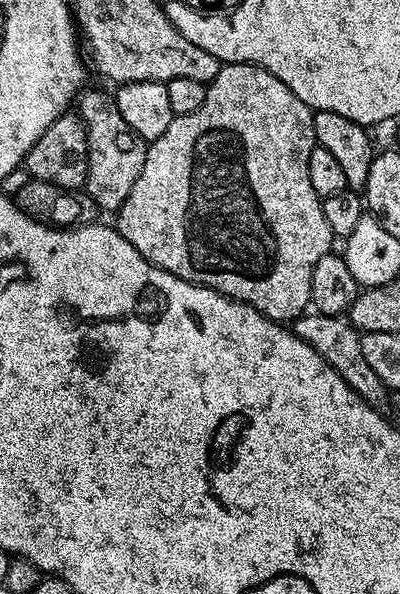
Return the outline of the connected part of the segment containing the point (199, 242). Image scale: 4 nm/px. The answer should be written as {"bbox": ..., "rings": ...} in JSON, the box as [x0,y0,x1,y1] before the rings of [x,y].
{"bbox":[118,64,334,320],"rings":[[[222,64],[216,78],[206,85],[206,97],[200,110],[196,110],[196,114],[175,116],[168,130],[160,134],[160,138],[149,141],[144,170],[140,170],[140,178],[136,178],[128,198],[124,198],[124,202],[118,207],[118,232],[128,238],[128,242],[132,242],[132,246],[136,246],[140,254],[144,254],[148,263],[155,264],[157,268],[168,270],[193,284],[216,290],[232,300],[250,304],[270,320],[297,320],[311,307],[312,270],[316,270],[316,262],[320,262],[320,258],[324,258],[324,254],[330,251],[330,243],[334,237],[324,219],[322,197],[316,194],[316,190],[312,190],[312,178],[308,175],[308,158],[316,146],[314,114],[315,109],[300,102],[300,98],[296,98],[296,94],[292,94],[292,90],[288,90],[288,86],[284,86],[284,82],[280,82],[280,78],[276,78],[268,70],[257,68],[255,64]]]}

